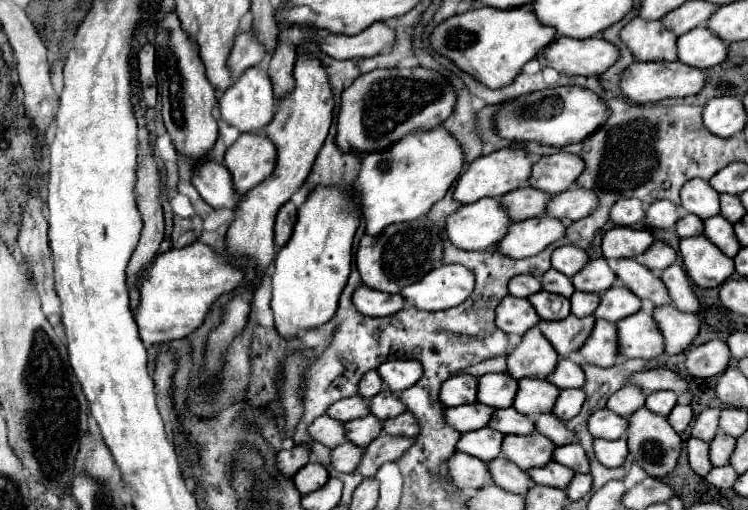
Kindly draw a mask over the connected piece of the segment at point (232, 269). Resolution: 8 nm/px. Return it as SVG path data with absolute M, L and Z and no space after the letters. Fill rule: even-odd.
M193 242L189 246L171 248L169 252L159 254L139 280L141 302L135 314L135 322L139 326L143 344L149 348L189 336L203 324L211 304L219 296L233 292L243 280L243 268L219 260L215 250L203 242Z

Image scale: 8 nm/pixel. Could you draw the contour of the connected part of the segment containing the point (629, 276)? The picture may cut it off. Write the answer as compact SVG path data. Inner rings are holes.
M617 260L615 274L623 280L623 284L639 298L651 300L655 306L669 304L669 292L665 284L655 276L647 266L635 260Z

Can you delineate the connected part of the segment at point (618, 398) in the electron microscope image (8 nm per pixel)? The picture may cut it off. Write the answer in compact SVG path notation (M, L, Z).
M627 384L609 398L607 408L617 412L619 416L627 418L627 416L631 416L631 412L645 406L645 398L647 396L645 396L645 392L641 392L641 388L637 388L635 384Z

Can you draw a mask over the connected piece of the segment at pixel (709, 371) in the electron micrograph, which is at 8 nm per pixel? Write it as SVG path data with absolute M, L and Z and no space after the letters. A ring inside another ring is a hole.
M711 340L707 344L691 348L685 366L687 372L695 378L711 378L725 372L729 360L731 360L731 352L727 348L727 342Z

